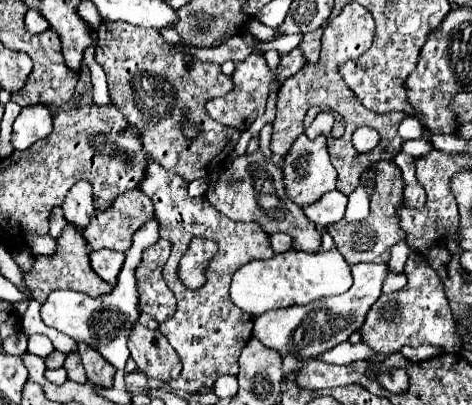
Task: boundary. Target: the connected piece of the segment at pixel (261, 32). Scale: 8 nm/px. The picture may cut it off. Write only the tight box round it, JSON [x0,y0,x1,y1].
[247,18,281,40]

